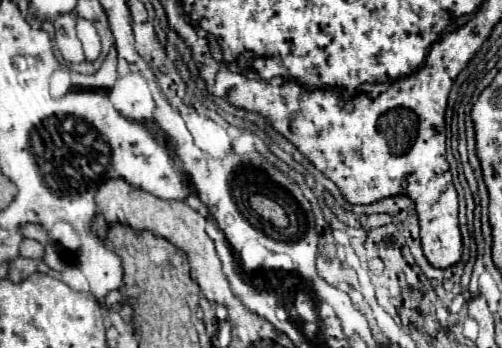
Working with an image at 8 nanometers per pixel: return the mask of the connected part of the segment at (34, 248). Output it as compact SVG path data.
M23 238L19 250L21 250L23 258L31 258L31 260L41 260L45 254L43 244L39 244L37 240L29 240L29 238Z

